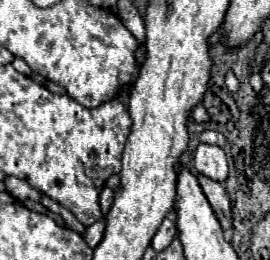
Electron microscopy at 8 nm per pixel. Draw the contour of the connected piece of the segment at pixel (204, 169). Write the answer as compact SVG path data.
M200 143L194 153L194 167L196 167L196 173L210 177L218 183L224 183L228 177L226 153L224 153L224 149L220 149L216 145Z

